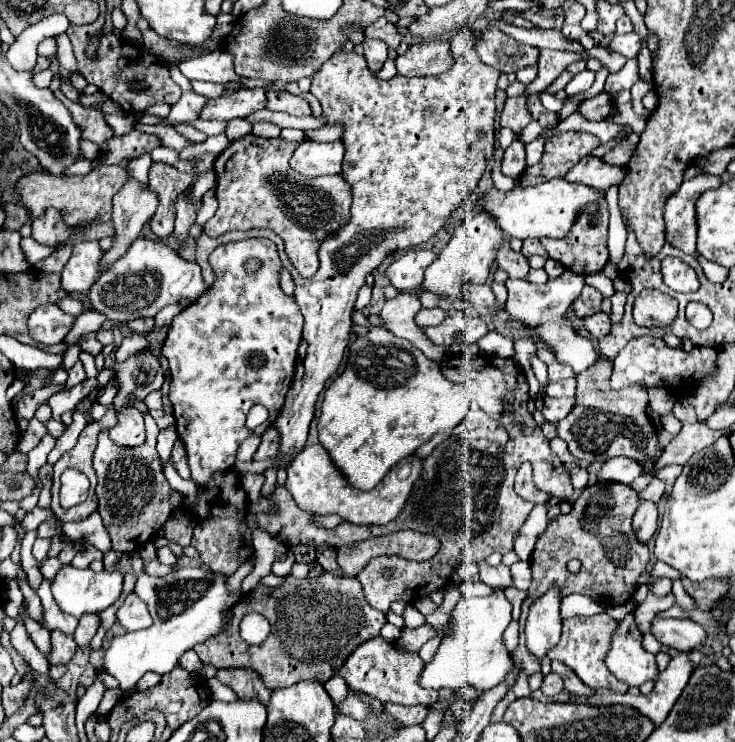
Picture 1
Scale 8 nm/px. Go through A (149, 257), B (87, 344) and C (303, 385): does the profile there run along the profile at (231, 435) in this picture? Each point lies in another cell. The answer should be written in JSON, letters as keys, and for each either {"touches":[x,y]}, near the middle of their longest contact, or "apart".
{"A":{"touches":[200,294]},"B":"apart","C":{"touches":[238,240]}}

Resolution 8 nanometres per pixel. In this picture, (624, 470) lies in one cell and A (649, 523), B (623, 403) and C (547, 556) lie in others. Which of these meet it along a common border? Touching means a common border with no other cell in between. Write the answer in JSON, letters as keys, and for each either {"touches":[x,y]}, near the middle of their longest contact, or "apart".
{"A":"apart","B":{"touches":[628,459]},"C":{"touches":[614,483]}}

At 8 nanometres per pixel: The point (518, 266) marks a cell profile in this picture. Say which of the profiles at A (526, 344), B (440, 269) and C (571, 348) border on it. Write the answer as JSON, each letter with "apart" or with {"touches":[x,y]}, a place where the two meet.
{"A":"apart","B":{"touches":[496,250]},"C":{"touches":[516,278]}}

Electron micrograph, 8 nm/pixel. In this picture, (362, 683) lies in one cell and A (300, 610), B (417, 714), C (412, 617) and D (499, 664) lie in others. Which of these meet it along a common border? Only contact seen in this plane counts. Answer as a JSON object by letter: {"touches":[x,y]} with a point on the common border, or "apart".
{"A":{"touches":[355,648]},"B":{"touches":[406,705]},"C":"apart","D":{"touches":[419,684]}}

